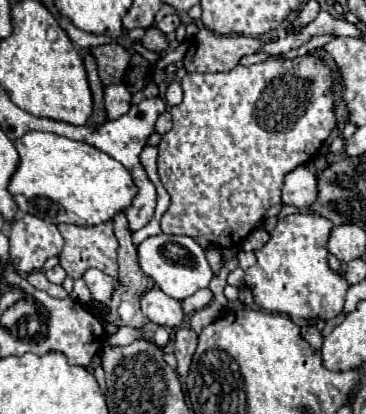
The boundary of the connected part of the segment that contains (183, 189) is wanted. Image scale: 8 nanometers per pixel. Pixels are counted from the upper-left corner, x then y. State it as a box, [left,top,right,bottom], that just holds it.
[158,55,336,247]

